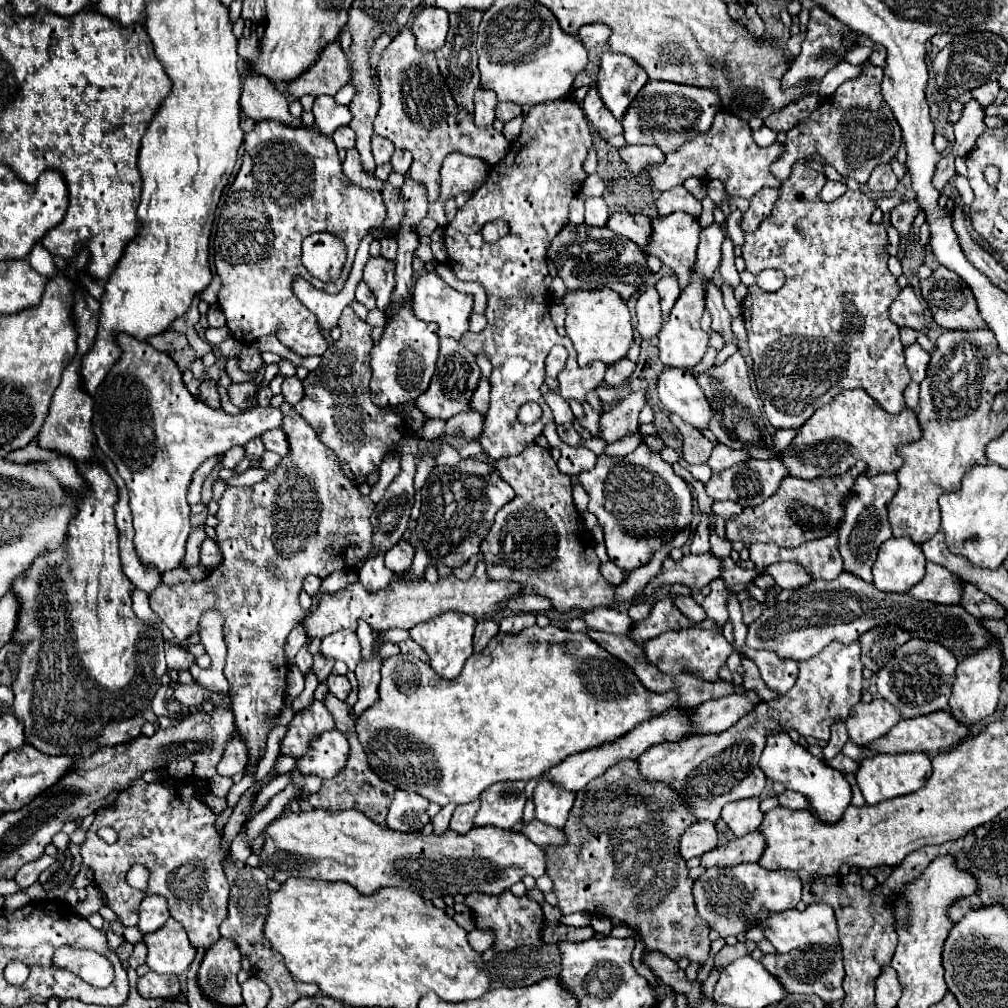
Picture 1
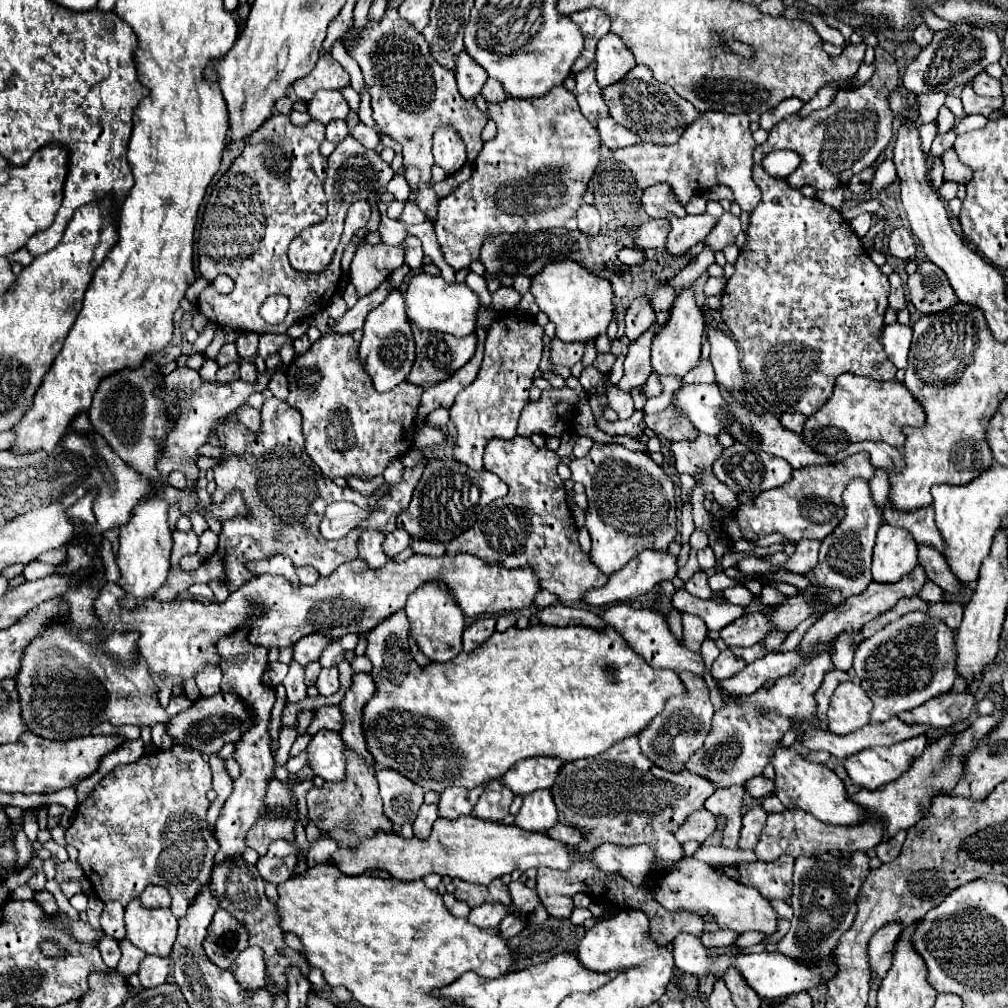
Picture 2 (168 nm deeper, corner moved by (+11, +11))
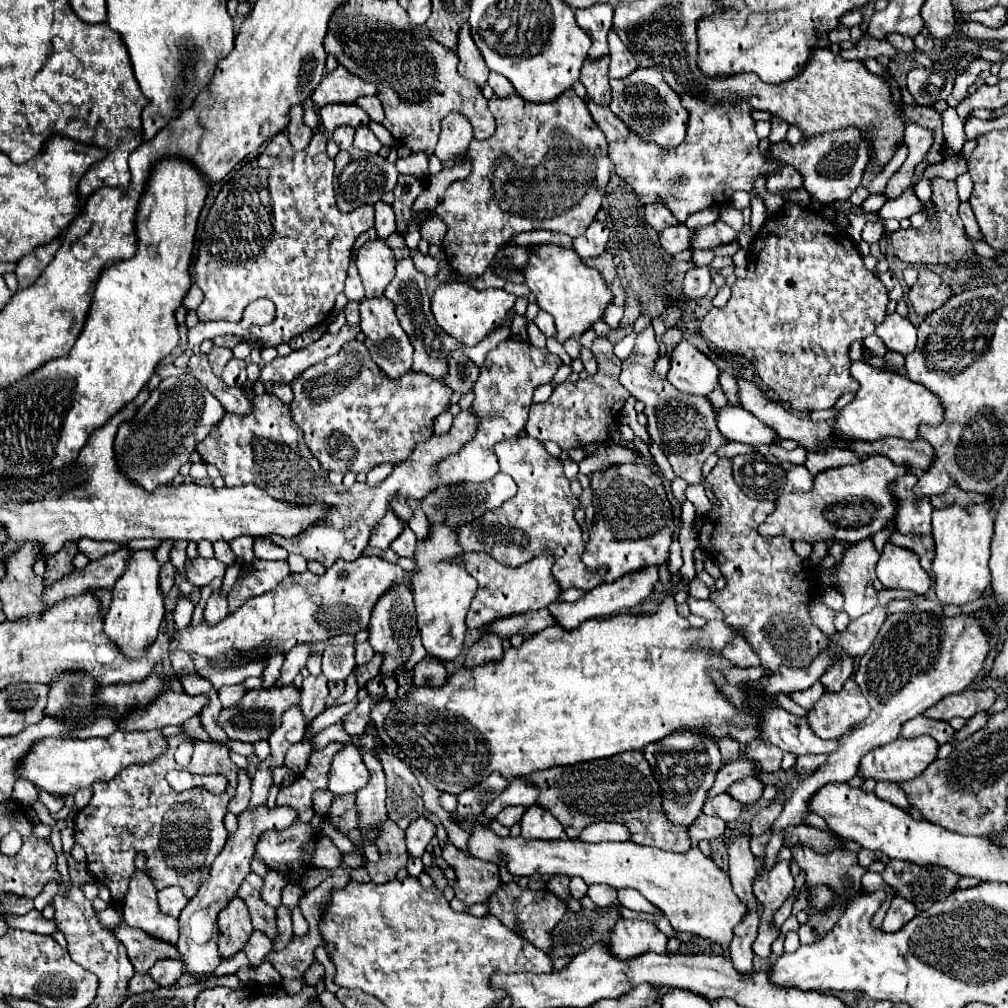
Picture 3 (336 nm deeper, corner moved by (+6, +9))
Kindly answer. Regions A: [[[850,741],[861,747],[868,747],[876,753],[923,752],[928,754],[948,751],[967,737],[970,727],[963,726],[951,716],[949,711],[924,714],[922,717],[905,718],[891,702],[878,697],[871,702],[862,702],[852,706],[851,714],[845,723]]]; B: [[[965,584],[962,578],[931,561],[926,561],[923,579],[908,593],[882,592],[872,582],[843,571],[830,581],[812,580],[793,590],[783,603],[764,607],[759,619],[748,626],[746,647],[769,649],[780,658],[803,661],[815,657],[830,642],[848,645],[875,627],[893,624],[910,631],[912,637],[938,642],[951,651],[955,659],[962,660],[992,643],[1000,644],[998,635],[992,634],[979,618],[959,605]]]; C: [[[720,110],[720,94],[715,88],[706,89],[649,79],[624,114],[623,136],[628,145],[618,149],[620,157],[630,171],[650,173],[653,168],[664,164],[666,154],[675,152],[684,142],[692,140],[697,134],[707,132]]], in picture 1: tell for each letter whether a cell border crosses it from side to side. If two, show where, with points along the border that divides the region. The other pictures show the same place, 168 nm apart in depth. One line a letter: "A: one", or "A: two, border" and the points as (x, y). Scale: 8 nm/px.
A: two, border (903, 717), (886, 733), (869, 742), (866, 746)
B: two, border (908, 593), (920, 600), (939, 604), (956, 603), (958, 605)
C: two, border (628, 145), (652, 144), (665, 154)

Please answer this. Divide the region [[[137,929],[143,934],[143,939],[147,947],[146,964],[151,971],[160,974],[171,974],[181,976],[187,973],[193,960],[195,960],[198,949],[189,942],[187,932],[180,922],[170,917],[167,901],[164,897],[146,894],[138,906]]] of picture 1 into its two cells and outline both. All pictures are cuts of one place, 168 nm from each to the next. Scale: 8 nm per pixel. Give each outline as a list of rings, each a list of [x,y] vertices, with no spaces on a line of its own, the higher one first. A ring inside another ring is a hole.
[[[146,894],[138,906],[137,929],[141,934],[151,934],[165,925],[170,917],[167,901],[164,897]]]
[[[169,917],[165,925],[143,939],[147,947],[146,964],[151,971],[181,976],[187,973],[198,949],[189,942],[180,922]]]

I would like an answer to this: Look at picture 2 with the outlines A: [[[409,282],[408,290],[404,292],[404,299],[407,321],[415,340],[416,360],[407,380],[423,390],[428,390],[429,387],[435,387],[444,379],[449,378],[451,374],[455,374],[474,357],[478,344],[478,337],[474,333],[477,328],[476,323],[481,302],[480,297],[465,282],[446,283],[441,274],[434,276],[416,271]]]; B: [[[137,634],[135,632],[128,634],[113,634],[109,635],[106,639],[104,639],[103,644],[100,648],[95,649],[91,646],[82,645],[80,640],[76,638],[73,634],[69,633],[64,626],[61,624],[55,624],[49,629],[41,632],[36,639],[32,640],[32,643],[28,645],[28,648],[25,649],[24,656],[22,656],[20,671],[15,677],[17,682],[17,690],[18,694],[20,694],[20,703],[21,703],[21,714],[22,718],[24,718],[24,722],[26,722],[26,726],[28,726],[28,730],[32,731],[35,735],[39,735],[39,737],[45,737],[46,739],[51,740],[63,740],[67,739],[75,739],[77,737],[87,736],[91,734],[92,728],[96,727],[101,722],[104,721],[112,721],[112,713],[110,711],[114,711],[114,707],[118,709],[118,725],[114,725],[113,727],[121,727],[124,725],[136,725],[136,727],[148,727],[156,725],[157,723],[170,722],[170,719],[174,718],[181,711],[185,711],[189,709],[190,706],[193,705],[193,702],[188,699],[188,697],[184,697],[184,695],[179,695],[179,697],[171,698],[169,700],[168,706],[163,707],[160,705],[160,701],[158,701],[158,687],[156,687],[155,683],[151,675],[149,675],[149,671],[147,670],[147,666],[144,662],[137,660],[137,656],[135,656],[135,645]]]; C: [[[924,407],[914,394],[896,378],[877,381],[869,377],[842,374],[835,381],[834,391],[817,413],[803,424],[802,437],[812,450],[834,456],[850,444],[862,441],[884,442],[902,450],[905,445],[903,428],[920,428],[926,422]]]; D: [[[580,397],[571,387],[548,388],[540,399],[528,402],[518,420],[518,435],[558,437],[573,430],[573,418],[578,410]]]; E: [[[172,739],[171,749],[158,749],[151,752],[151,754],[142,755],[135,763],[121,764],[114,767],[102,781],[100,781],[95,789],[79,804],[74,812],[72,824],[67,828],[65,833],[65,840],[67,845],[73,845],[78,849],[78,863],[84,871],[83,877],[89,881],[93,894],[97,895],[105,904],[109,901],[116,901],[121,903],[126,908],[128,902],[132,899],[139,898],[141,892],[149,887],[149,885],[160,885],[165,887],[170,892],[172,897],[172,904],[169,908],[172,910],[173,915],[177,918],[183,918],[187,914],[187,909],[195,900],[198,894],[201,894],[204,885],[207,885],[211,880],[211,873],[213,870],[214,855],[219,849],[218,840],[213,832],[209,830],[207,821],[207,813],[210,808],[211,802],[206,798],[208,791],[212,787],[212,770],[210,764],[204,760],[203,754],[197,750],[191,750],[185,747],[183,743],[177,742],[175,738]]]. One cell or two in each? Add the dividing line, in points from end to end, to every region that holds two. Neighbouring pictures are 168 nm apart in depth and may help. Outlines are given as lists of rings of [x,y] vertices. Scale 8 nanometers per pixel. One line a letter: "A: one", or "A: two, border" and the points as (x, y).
A: two, border (407, 318), (421, 329), (439, 330), (458, 337), (473, 334)
B: one
C: one
D: one
E: one

